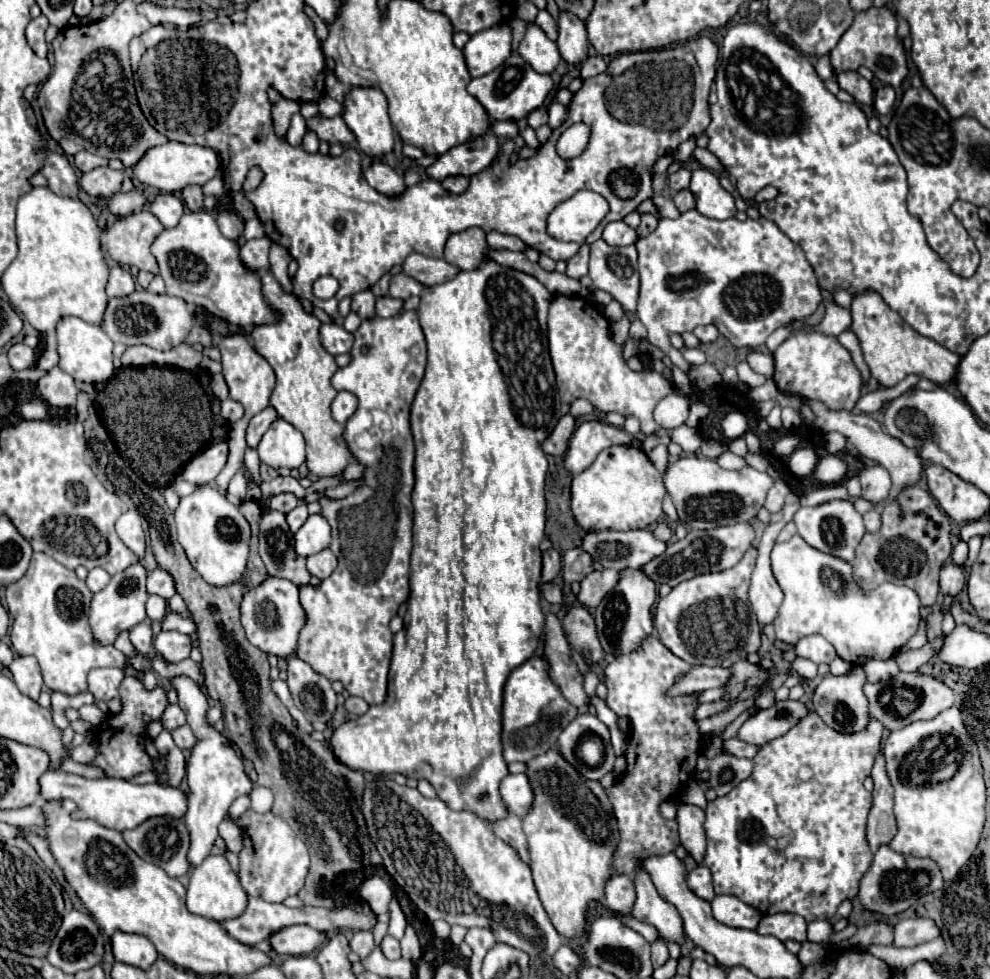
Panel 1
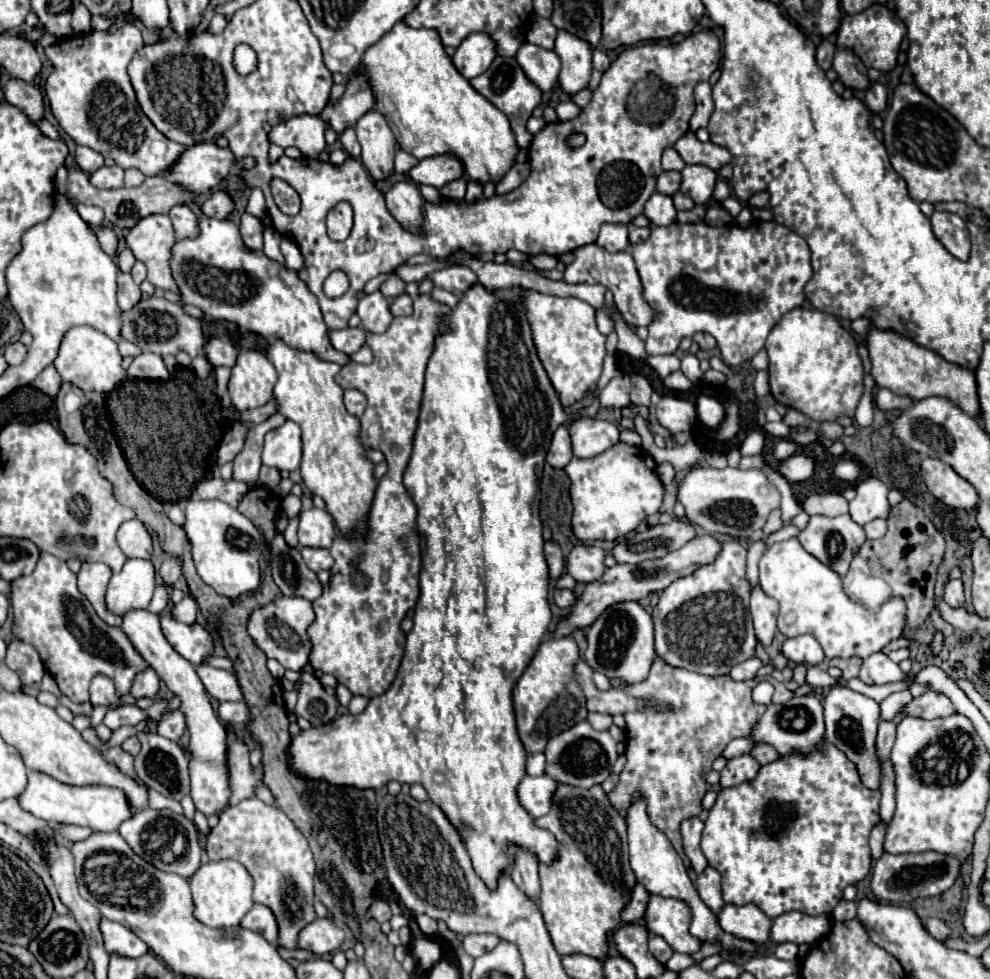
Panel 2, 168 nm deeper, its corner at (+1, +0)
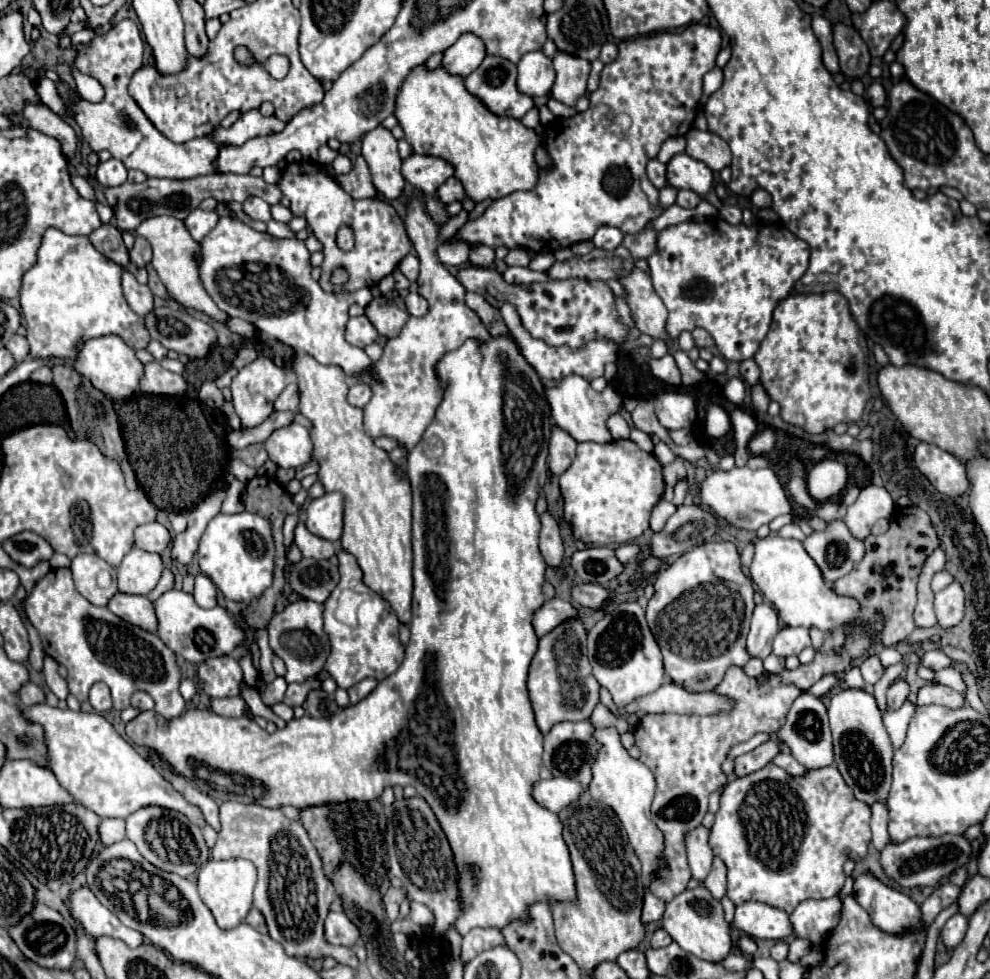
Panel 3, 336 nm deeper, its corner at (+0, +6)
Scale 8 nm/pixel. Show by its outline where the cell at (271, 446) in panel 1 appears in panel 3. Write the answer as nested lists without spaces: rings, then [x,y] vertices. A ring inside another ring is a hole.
[[[291,422],[267,438],[265,450],[279,468],[299,468],[309,462],[313,444],[309,430]]]

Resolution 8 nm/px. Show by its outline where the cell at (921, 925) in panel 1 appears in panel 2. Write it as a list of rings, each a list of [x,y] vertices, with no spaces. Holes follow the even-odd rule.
[[[928,918],[928,920],[924,920],[924,926],[926,926],[926,930],[928,930],[936,940],[940,940],[940,942],[944,942],[944,940],[952,934],[952,928],[950,928],[946,922],[938,920],[938,918]]]

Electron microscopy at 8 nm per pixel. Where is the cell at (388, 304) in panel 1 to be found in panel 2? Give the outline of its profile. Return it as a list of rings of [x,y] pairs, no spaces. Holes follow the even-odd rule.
[[[400,294],[392,306],[390,306],[394,316],[410,316],[412,314],[412,298],[408,294]]]

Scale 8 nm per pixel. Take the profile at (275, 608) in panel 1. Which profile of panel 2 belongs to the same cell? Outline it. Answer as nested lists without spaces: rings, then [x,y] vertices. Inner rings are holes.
[[[298,596],[292,598],[278,598],[272,604],[258,608],[252,612],[250,622],[248,622],[248,634],[256,640],[258,648],[264,650],[268,658],[278,660],[286,670],[302,672],[308,664],[310,652],[312,652],[312,642],[308,638],[308,626],[314,622],[316,614],[312,610],[312,602],[300,600]]]

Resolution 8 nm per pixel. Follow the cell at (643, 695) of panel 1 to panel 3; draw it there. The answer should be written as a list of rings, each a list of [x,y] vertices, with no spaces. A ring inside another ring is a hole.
[[[731,666],[723,680],[715,686],[713,694],[725,696],[733,702],[731,710],[711,716],[679,716],[679,714],[653,714],[645,716],[635,728],[635,746],[641,750],[639,760],[655,774],[657,794],[651,806],[653,822],[665,834],[665,860],[667,868],[651,882],[651,892],[669,902],[687,888],[691,870],[687,864],[683,834],[701,824],[709,794],[721,790],[727,782],[721,764],[731,746],[749,740],[757,732],[777,732],[785,720],[791,702],[801,694],[793,684],[783,684],[779,674],[763,672],[759,678],[749,678],[739,666]]]

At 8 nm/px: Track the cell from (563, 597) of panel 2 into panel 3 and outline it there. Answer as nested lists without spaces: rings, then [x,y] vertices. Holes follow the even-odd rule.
[[[575,584],[575,586],[571,586],[571,596],[577,604],[599,610],[603,606],[603,602],[607,600],[609,592],[599,584]]]

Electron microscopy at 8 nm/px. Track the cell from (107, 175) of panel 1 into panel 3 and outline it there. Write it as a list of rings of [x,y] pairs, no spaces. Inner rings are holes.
[[[111,158],[111,160],[101,162],[97,166],[95,178],[103,186],[121,186],[127,180],[127,168],[125,168],[125,164],[121,160]]]

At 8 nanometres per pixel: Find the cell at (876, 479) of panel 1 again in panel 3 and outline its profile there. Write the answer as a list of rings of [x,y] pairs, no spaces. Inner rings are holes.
[[[869,484],[861,490],[859,498],[847,508],[845,522],[855,538],[865,540],[871,534],[871,526],[881,518],[889,518],[893,514],[893,508],[895,502],[891,494],[883,486]]]

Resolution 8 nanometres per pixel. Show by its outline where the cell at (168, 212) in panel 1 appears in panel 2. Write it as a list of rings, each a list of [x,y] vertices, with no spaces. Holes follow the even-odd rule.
[[[188,206],[172,208],[170,220],[172,220],[174,230],[176,230],[176,236],[180,240],[182,238],[196,238],[200,234],[200,230],[198,230],[198,216]]]

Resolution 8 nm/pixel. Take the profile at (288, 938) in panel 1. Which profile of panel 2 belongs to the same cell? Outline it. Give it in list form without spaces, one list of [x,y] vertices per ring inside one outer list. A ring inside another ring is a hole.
[[[318,918],[300,932],[298,946],[312,950],[314,954],[330,954],[342,946],[344,938],[346,932],[336,926],[330,918]]]

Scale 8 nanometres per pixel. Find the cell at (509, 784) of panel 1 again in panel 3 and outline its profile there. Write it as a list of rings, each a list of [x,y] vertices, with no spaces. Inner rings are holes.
[[[549,778],[549,780],[537,780],[533,784],[533,798],[537,804],[551,812],[559,812],[561,808],[569,806],[573,800],[581,796],[583,788],[579,782],[573,782],[571,778]]]

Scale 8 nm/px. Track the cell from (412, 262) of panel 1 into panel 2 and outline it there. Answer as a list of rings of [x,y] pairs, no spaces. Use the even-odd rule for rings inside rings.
[[[462,264],[446,266],[446,268],[430,274],[430,278],[438,288],[444,288],[456,296],[462,296],[468,288],[478,284],[478,276],[468,266],[462,266]]]

